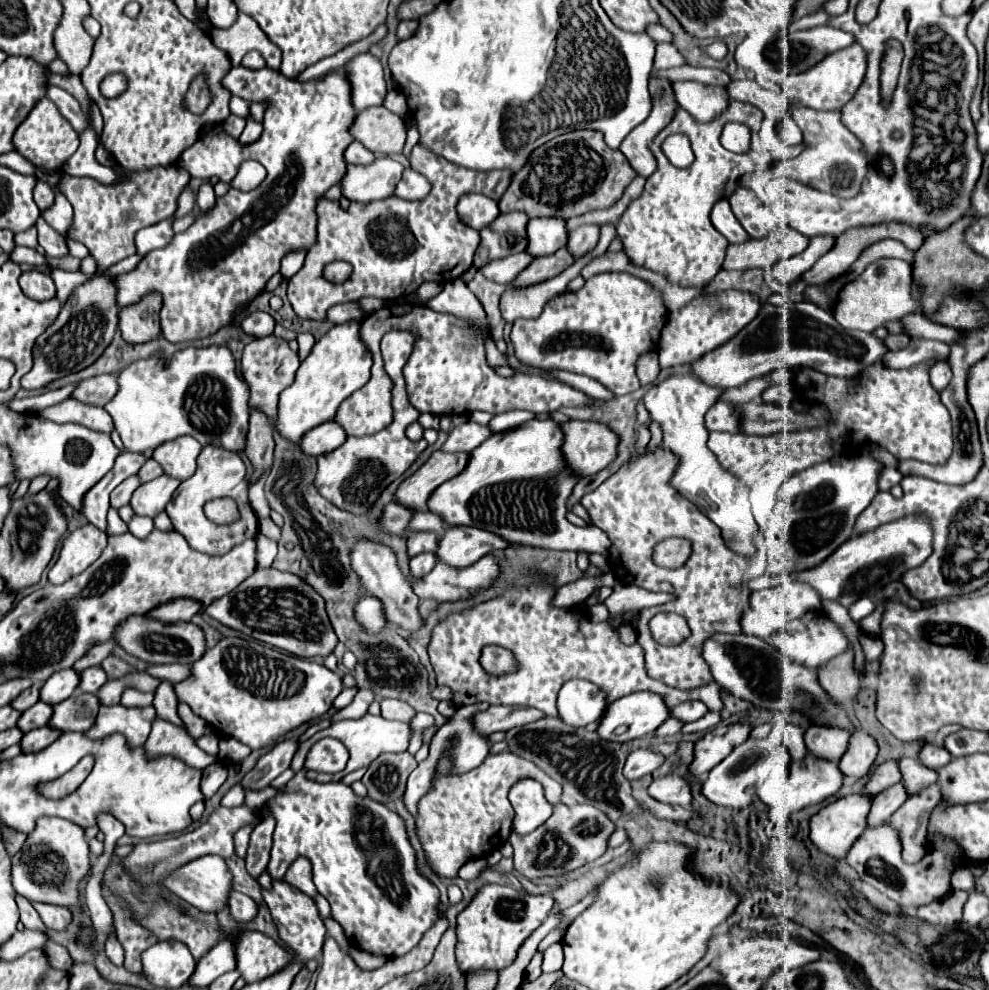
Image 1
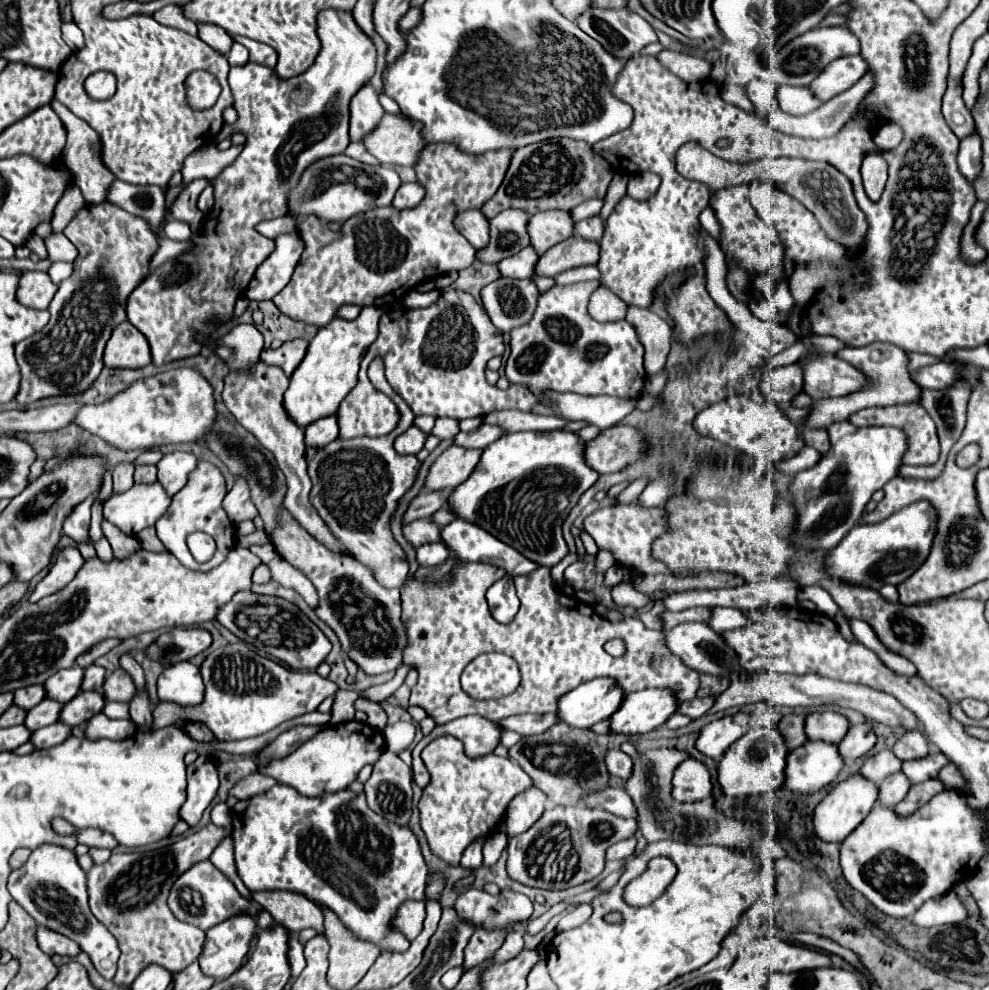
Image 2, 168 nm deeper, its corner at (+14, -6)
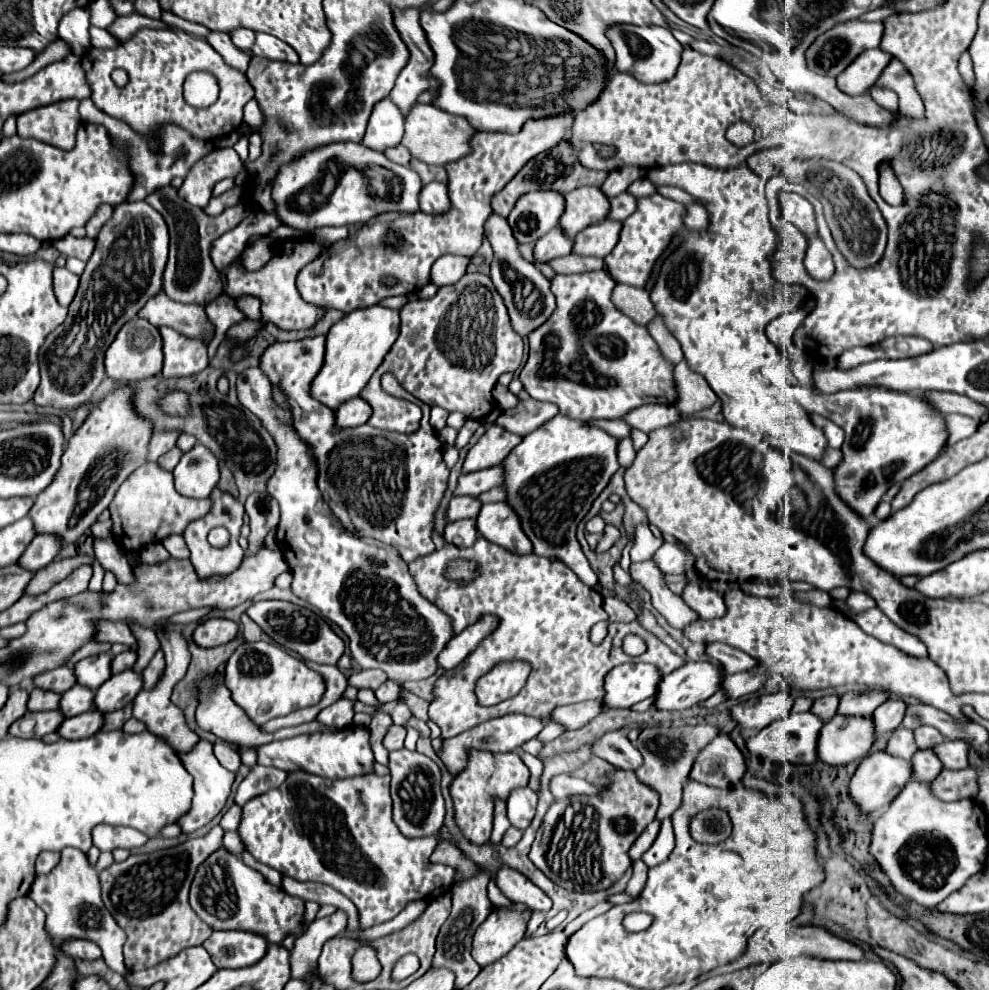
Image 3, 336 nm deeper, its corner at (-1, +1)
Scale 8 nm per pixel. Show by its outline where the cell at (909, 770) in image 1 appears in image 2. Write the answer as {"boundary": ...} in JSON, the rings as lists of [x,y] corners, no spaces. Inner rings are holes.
{"boundary":[[[929,753],[927,757],[905,761],[903,763],[903,773],[911,779],[911,783],[923,783],[927,779],[935,779],[939,769],[949,765],[949,759],[943,753]]]}

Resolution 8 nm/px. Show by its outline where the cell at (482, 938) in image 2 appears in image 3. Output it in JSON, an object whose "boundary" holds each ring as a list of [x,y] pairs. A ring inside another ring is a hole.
{"boundary":[[[514,904],[512,910],[494,908],[486,922],[476,930],[472,942],[472,956],[480,966],[488,966],[494,960],[508,954],[526,932],[530,910]]]}

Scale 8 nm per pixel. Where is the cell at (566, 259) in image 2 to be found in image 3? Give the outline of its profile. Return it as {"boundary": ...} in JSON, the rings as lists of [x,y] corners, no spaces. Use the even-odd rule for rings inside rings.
{"boundary":[[[602,220],[598,224],[592,224],[592,226],[584,228],[574,238],[572,254],[596,256],[596,258],[608,256],[614,250],[616,242],[618,242],[620,228],[622,228],[622,224],[612,222],[612,220]]]}

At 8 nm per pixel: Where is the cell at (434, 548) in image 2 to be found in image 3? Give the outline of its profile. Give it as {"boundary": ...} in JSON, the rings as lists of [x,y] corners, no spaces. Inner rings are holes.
{"boundary":[[[464,520],[464,522],[448,524],[446,530],[444,530],[444,542],[446,544],[454,544],[458,548],[472,546],[476,536],[478,536],[478,532],[476,532],[474,520]]]}

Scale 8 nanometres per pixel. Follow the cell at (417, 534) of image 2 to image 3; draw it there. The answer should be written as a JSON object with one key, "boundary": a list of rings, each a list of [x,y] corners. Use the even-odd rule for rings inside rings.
{"boundary":[[[452,498],[446,510],[446,522],[456,522],[456,520],[466,520],[466,518],[476,518],[480,510],[480,502],[476,498]]]}

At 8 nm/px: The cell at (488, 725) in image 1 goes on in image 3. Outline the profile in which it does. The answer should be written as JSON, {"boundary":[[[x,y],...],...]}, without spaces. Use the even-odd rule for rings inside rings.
{"boundary":[[[580,702],[580,704],[568,704],[568,706],[558,706],[550,712],[550,720],[562,724],[566,730],[580,728],[586,722],[590,722],[596,714],[600,714],[602,706],[600,702]]]}

